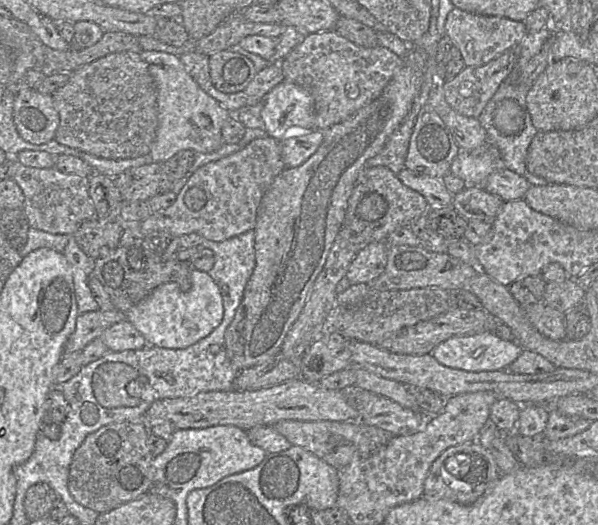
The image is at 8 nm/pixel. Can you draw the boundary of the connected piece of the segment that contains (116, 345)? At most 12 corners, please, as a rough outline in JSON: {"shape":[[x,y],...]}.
{"shape":[[127,320],[112,325],[99,338],[111,352],[148,346]]}

